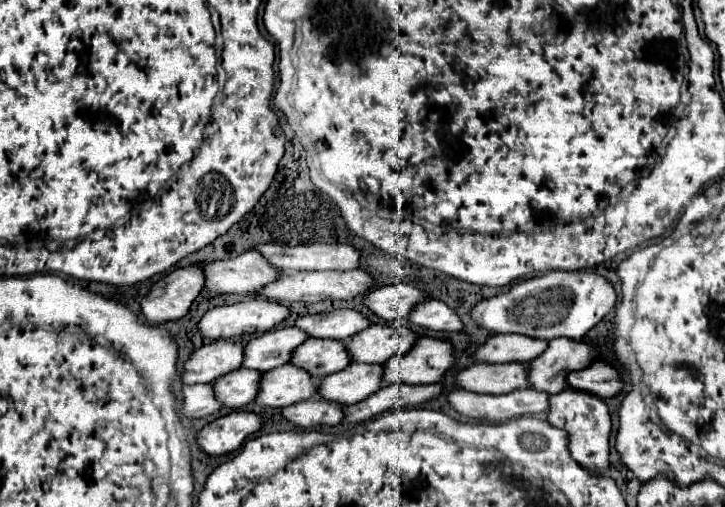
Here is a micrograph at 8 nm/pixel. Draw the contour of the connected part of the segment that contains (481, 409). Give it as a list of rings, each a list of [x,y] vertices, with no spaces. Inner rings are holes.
[[[455,389],[447,395],[447,401],[457,413],[485,421],[507,421],[513,417],[545,413],[549,409],[549,395],[533,389],[517,389],[505,395],[477,395]]]

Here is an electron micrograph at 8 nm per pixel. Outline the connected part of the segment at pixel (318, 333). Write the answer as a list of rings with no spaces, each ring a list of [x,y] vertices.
[[[337,309],[337,311],[331,311],[331,313],[297,317],[293,327],[305,331],[309,337],[347,341],[357,331],[363,331],[365,327],[369,327],[369,321],[357,311]]]

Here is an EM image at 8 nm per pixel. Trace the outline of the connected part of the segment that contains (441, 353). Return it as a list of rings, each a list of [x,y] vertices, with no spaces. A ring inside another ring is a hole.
[[[421,337],[415,341],[411,351],[405,355],[395,355],[383,363],[385,383],[437,383],[449,367],[453,367],[455,355],[449,341],[439,341],[433,337]]]

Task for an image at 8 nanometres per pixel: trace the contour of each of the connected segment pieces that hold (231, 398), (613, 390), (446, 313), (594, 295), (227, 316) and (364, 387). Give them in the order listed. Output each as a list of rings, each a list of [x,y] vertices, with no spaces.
[[[235,369],[217,379],[213,383],[213,391],[217,401],[221,401],[225,409],[239,409],[255,399],[259,379],[261,379],[259,371]]]
[[[595,361],[591,363],[591,367],[573,371],[565,377],[565,381],[567,381],[567,387],[597,395],[597,397],[613,397],[623,387],[617,369],[605,361]]]
[[[427,299],[417,307],[413,307],[407,321],[429,331],[461,331],[463,329],[459,315],[449,305],[435,299]]]
[[[549,271],[519,279],[501,287],[506,291],[479,301],[471,309],[471,319],[489,333],[519,333],[533,339],[551,341],[555,337],[581,339],[591,327],[595,327],[617,301],[613,285],[591,271]]]
[[[249,299],[249,301],[243,301],[243,303],[209,309],[203,315],[203,319],[197,323],[197,329],[203,337],[207,337],[211,341],[233,339],[233,337],[241,337],[241,335],[259,335],[259,333],[265,333],[265,331],[273,329],[277,323],[285,321],[289,317],[289,313],[291,311],[281,303],[273,303],[273,301],[267,301],[267,299]]]
[[[351,363],[343,371],[323,377],[317,385],[317,395],[339,405],[353,405],[367,399],[367,395],[371,395],[379,387],[381,365]]]

